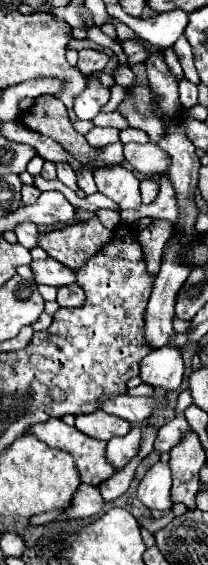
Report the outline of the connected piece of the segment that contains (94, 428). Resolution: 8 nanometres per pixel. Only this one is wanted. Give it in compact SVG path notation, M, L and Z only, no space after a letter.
M92 412L92 414L82 414L76 418L76 428L80 432L84 432L90 438L96 440L110 440L114 436L126 436L130 432L130 422L118 418L118 416L110 416L106 412Z

